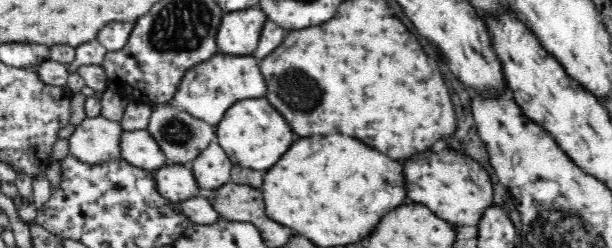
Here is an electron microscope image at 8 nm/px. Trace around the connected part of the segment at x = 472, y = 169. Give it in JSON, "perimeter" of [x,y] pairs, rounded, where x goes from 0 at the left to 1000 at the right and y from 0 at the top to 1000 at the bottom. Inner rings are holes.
{"perimeter":[[[743,601],[685,617],[685,633],[672,633],[672,649],[658,665],[665,665],[665,762],[672,762],[665,794],[698,827],[708,859],[730,875],[730,891],[743,907],[783,907],[792,843],[806,819],[806,746],[796,690]]]}

